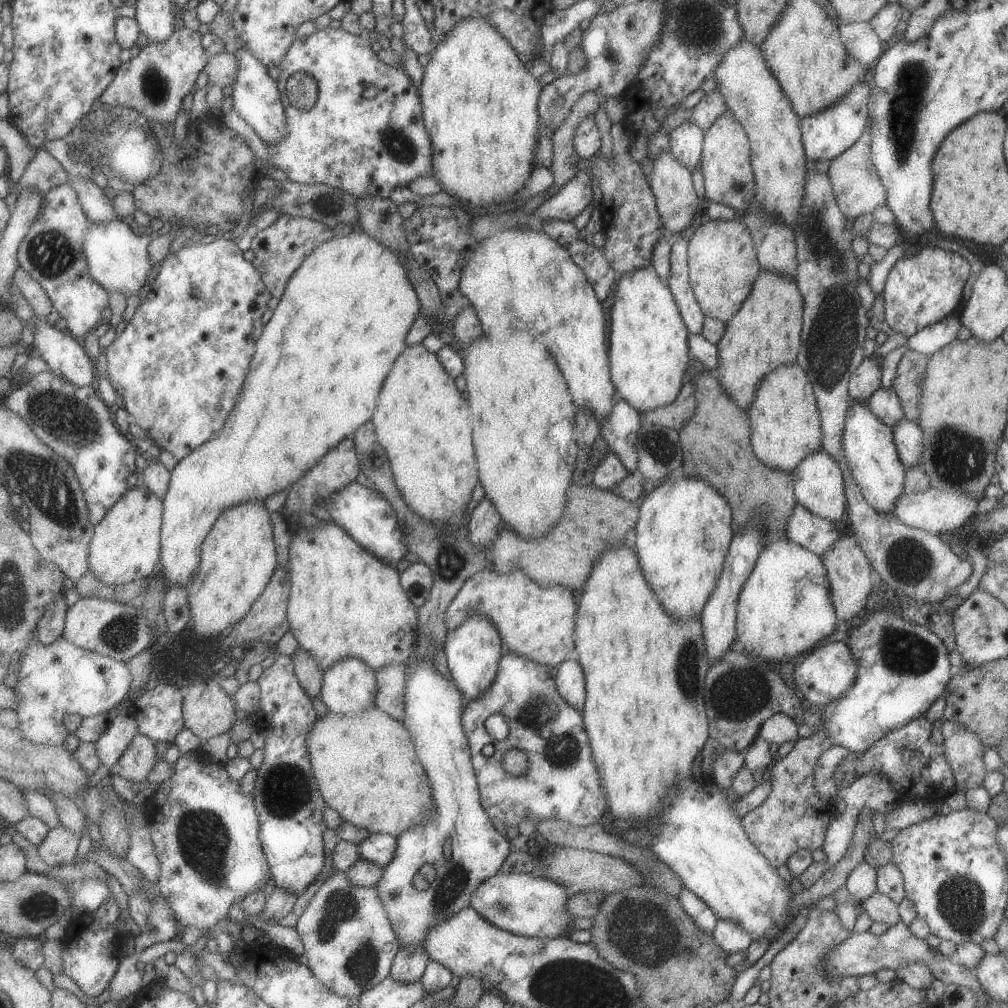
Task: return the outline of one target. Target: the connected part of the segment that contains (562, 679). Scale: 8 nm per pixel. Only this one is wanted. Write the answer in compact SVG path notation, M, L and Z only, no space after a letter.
M566 660L558 668L555 684L560 697L582 713L586 701L586 690L584 672L579 662Z

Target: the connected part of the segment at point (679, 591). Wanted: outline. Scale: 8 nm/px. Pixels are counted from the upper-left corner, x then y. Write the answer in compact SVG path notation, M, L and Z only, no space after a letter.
M684 474L668 476L660 486L644 496L637 508L636 546L634 548L644 579L656 594L666 612L676 619L688 619L700 616L709 595L717 586L733 530L733 513L727 499L707 481L699 477L686 477Z

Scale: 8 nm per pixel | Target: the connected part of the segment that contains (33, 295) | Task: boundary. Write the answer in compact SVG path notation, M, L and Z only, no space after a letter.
M22 268L16 270L13 284L21 293L21 296L28 302L34 315L45 318L53 310L52 302L41 285L32 279Z

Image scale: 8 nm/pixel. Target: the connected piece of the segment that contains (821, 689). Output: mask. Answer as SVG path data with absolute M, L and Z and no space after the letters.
M843 642L826 644L813 652L811 650L806 652L793 667L795 670L792 673L797 690L800 690L810 703L815 702L822 707L832 700L839 699L844 692L847 692L852 687L857 674L853 655L847 644Z

